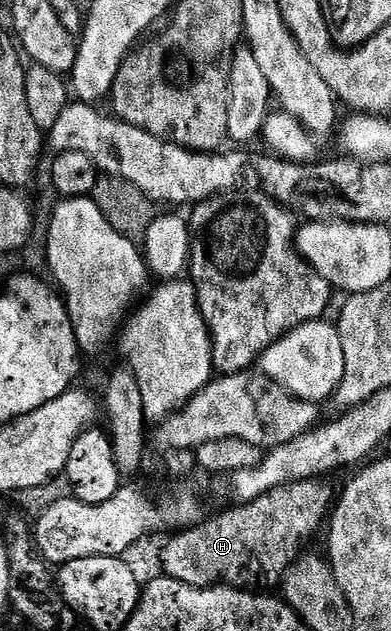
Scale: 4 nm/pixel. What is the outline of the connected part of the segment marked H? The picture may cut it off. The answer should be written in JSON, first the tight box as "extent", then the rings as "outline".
{"extent":[160,478,337,590],"outline":[[[314,478],[277,486],[276,489],[269,490],[255,501],[236,503],[224,512],[217,513],[216,516],[208,515],[191,528],[182,529],[178,534],[170,537],[172,540],[167,545],[165,543],[162,545],[160,556],[163,575],[177,582],[185,582],[194,588],[230,586],[244,590],[278,589],[282,585],[283,577],[304,551],[303,543],[322,524],[324,527],[336,503],[337,492],[322,483],[325,483],[322,479]]]}

